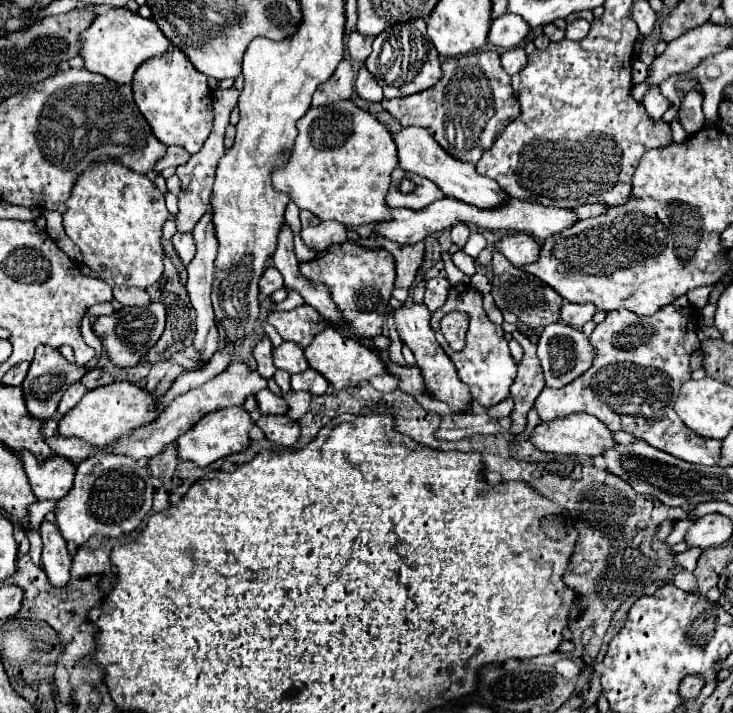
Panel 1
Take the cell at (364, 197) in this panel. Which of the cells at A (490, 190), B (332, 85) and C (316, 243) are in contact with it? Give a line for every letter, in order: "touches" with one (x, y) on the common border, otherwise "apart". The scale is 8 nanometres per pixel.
A: touches (397, 149)
B: touches (331, 102)
C: touches (335, 220)

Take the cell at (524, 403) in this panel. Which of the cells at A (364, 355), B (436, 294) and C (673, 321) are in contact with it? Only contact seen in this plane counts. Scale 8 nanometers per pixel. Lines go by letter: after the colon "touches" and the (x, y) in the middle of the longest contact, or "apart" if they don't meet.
A: apart
B: apart
C: touches (537, 396)

